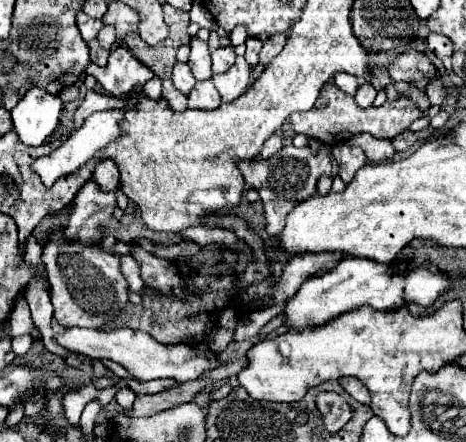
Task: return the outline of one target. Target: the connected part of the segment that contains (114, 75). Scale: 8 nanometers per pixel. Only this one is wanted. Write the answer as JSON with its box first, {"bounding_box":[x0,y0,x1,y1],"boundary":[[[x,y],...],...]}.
{"bounding_box":[88,47,154,97],"boundary":[[[116,47],[110,53],[108,65],[98,67],[90,65],[88,73],[98,79],[98,83],[114,97],[126,97],[134,89],[140,89],[144,83],[154,79],[154,73],[140,63],[126,47]]]}

